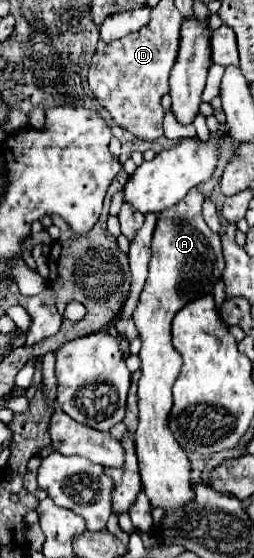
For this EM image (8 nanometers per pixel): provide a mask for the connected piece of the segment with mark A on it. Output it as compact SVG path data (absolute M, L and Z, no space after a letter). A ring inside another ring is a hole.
M192 188L180 202L168 208L168 212L160 212L152 238L152 258L148 266L150 274L140 294L136 312L132 314L142 340L142 348L138 354L142 370L142 376L138 380L140 422L132 440L136 446L144 494L150 498L152 508L162 508L164 512L184 508L194 500L190 460L168 426L168 416L172 410L172 384L182 368L180 352L172 346L170 324L174 314L184 304L210 294L224 272L220 236L214 234L204 222L202 202L204 196L198 192L198 188Z

